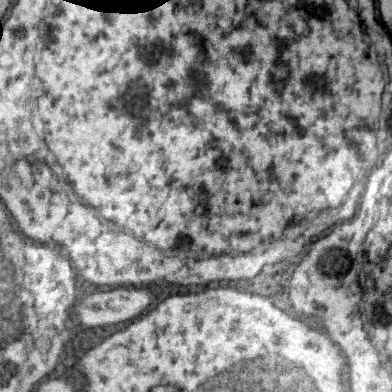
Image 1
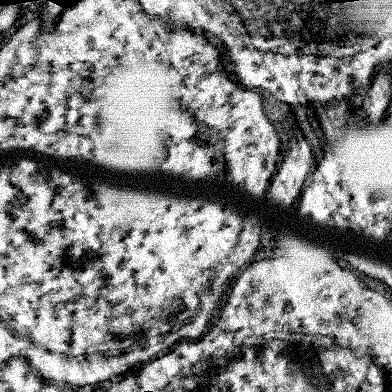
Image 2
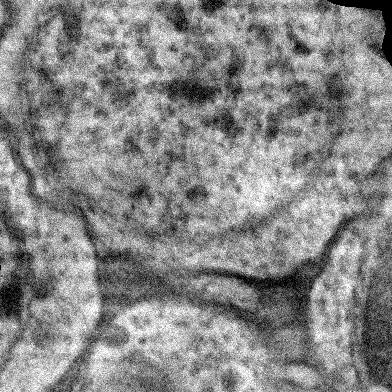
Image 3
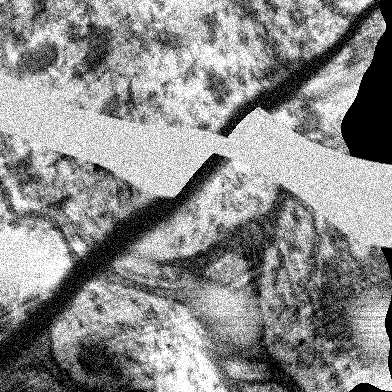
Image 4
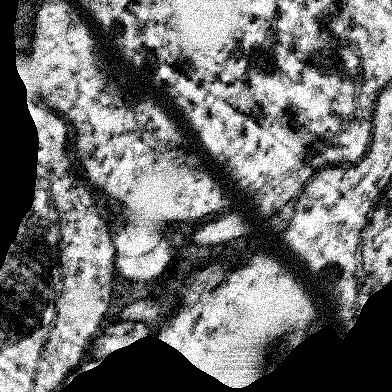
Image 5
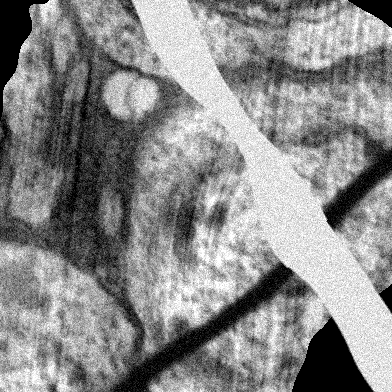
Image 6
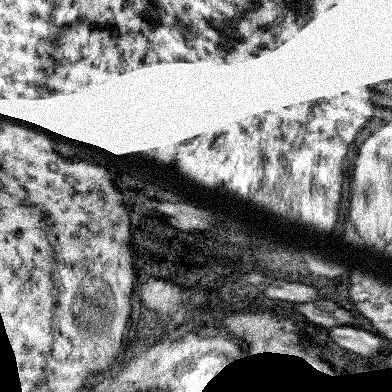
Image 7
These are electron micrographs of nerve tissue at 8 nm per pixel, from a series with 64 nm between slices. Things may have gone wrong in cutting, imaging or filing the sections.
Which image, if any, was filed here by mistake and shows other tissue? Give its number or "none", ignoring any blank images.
none

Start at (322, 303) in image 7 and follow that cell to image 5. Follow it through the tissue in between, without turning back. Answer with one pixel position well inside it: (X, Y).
(120, 338)

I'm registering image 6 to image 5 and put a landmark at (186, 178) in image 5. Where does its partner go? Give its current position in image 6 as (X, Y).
(176, 160)

